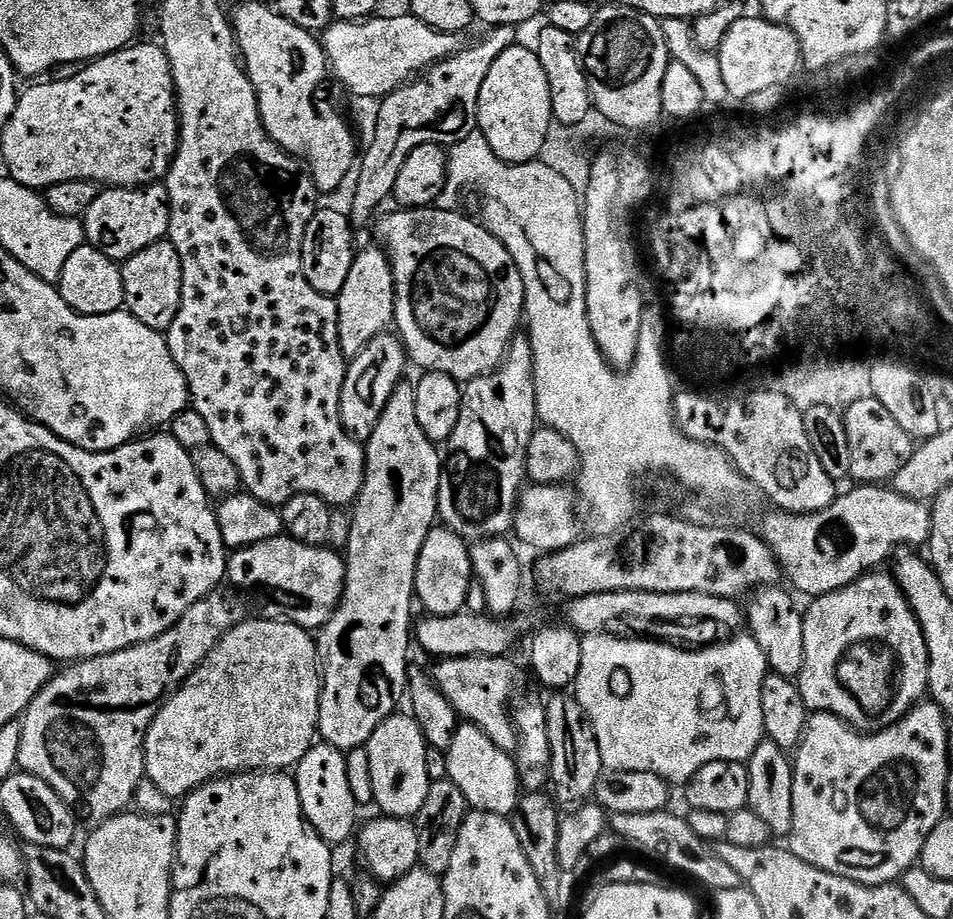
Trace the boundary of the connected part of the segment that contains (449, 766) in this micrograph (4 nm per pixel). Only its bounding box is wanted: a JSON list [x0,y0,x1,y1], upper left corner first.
[446,722,522,817]

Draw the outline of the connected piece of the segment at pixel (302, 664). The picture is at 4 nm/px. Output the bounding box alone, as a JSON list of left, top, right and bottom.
[144,618,322,798]

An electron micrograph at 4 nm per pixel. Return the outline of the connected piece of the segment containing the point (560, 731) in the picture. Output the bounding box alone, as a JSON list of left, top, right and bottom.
[546,690,606,814]

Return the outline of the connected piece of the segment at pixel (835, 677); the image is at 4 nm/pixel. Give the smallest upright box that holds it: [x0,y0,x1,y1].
[798,570,928,734]

